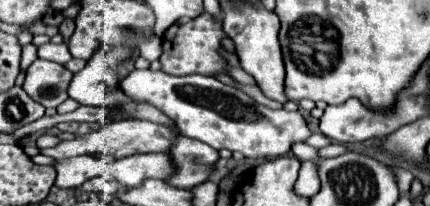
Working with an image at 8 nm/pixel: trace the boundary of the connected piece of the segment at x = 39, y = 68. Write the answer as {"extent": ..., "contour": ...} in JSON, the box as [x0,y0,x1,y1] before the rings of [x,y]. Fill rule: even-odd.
{"extent":[24,60,72,108],"contour":[[[34,60],[26,70],[24,90],[30,98],[40,102],[46,108],[58,108],[66,98],[66,88],[72,80],[72,72],[66,66],[48,60]]]}

